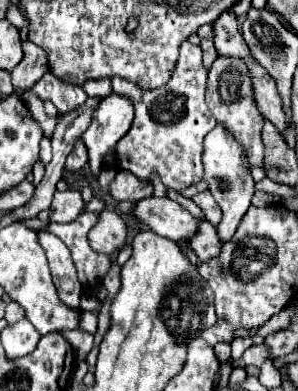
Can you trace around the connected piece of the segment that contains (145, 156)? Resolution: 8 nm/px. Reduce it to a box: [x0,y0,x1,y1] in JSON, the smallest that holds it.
[112,42,217,192]

